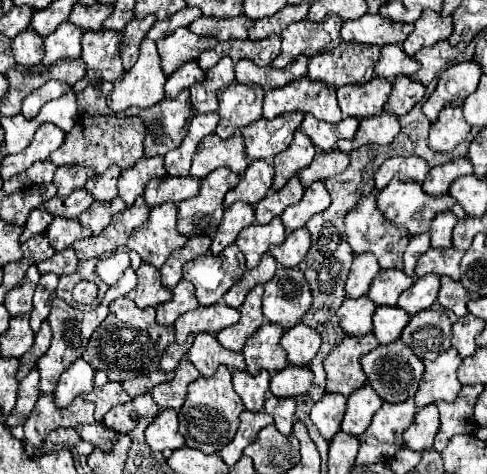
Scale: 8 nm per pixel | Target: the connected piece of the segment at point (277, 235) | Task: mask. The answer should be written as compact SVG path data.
M274 217L268 225L252 223L250 227L238 233L236 245L246 257L246 267L254 269L260 263L260 257L270 249L270 245L278 245L286 239L286 229L280 217Z

